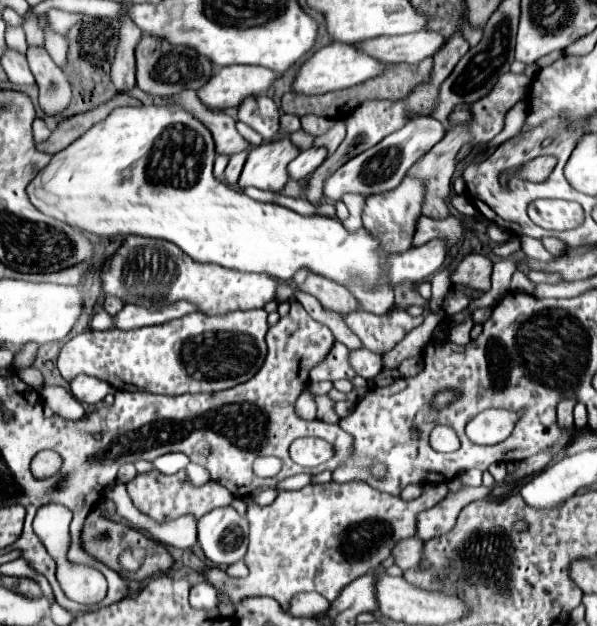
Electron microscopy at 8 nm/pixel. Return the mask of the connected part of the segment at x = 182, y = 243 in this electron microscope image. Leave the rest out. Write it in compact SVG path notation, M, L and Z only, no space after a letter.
M163 102L163 104L151 104L151 106L135 106L135 108L117 108L113 110L103 122L99 122L97 126L93 126L91 130L87 130L79 140L75 140L71 146L67 146L65 150L61 150L59 154L55 154L49 162L49 166L45 166L37 178L29 184L27 192L29 192L29 198L31 202L43 212L43 214L49 214L57 220L63 220L63 222L69 222L71 226L79 228L79 230L85 230L85 232L91 232L91 234L97 234L97 236L115 236L115 234L121 234L121 236L127 236L127 234L137 234L137 236L149 236L149 238L161 238L161 240L169 240L173 244L177 244L185 254L189 254L195 262L205 262L205 264L219 264L219 266L225 266L225 268L235 268L235 270L241 270L241 272L263 272L263 274L269 274L271 278L277 278L281 282L287 282L291 280L301 268L307 268L309 272L313 274L321 274L323 278L331 278L333 282L341 284L341 286L347 286L347 282L351 282L351 278L355 278L357 282L361 282L361 288L367 290L367 292L373 292L377 290L383 282L383 278L387 280L387 284L395 290L397 286L405 284L405 282L411 282L415 286L419 286L423 280L431 278L435 272L439 272L439 268L443 266L445 262L445 244L443 242L429 242L429 244L423 244L423 246L417 246L417 248L409 248L405 252L387 252L383 250L381 242L365 228L359 228L357 232L349 232L337 218L329 218L329 216L321 216L321 214L313 214L313 216L301 216L285 206L279 206L279 204L271 204L271 202L257 202L253 198L249 198L247 194L241 194L237 190L231 190L229 186L221 184L215 176L213 176L213 160L215 160L217 152L215 152L215 142L213 142L213 136L209 134L209 130L205 128L205 124L201 120L197 120L191 112L187 112L185 108L181 108L179 104L173 104L173 102Z

